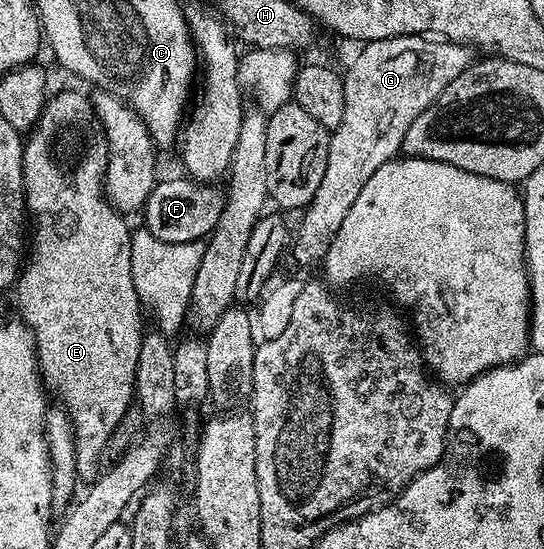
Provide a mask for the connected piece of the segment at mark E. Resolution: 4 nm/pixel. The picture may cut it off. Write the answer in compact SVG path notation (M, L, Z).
M62 90L51 97L42 110L42 116L33 130L29 131L22 148L24 164L24 192L29 221L32 223L32 241L28 246L28 261L23 265L16 283L18 290L18 310L20 321L34 332L34 351L38 353L38 372L42 376L42 385L68 412L74 425L74 443L76 444L76 468L79 479L93 480L100 473L98 461L114 434L114 429L122 422L130 402L135 401L135 382L137 380L137 361L140 360L140 348L144 328L142 314L144 307L137 296L132 280L132 244L131 227L126 227L127 219L119 214L106 199L106 169L110 159L110 149L106 143L106 132L94 115L94 104L89 97L85 98L78 90Z

